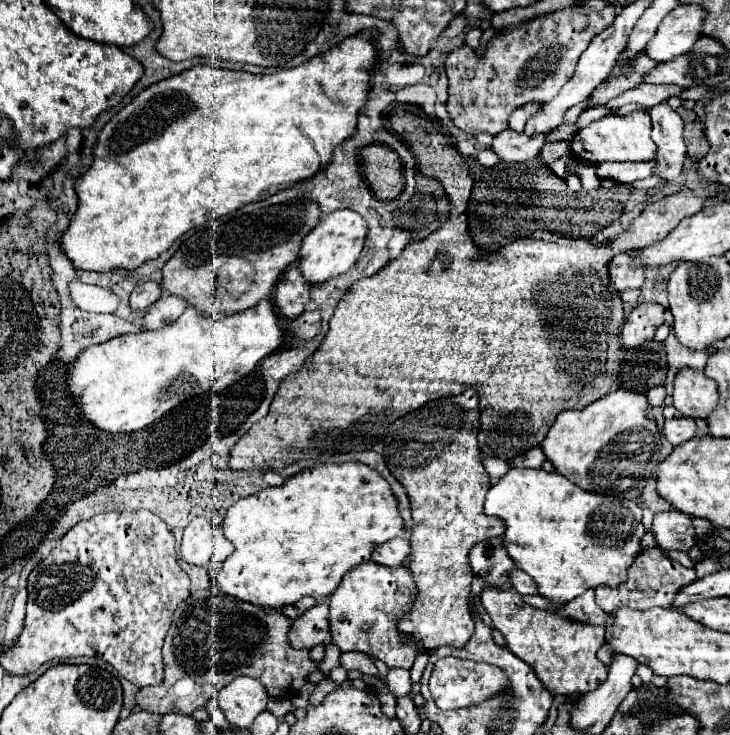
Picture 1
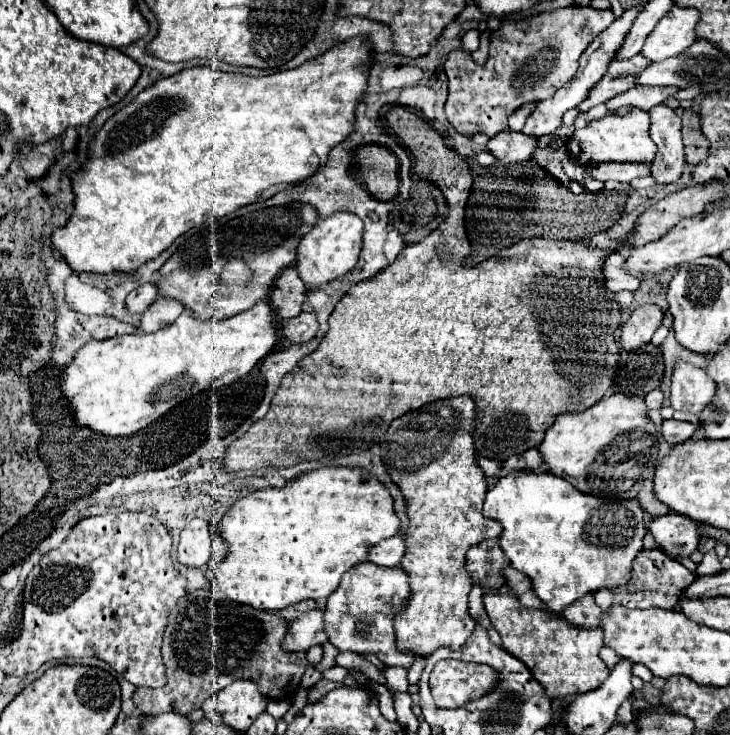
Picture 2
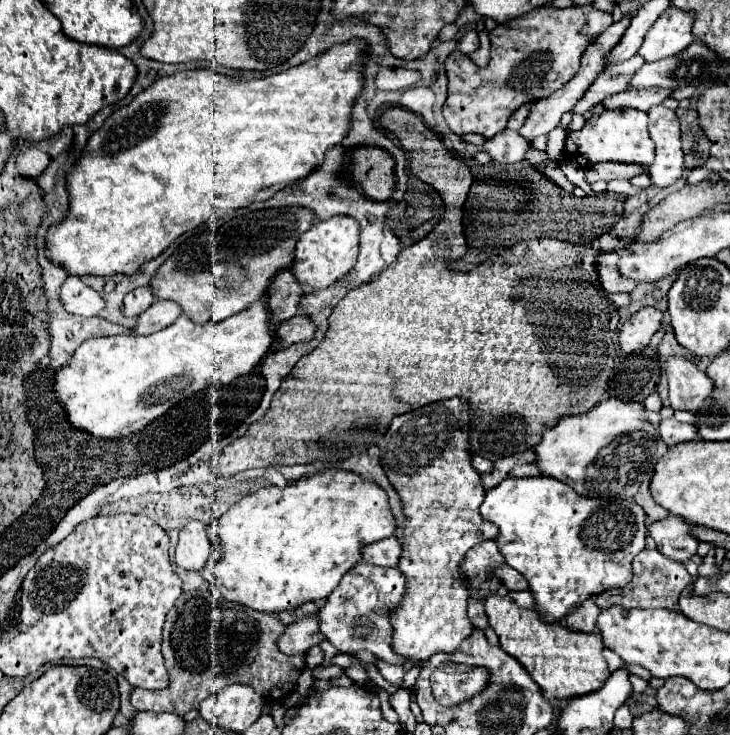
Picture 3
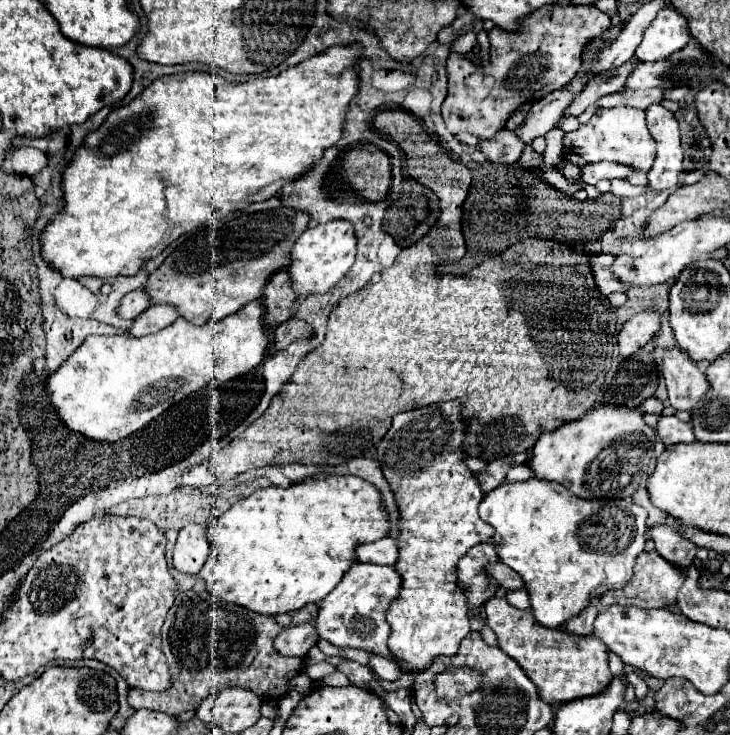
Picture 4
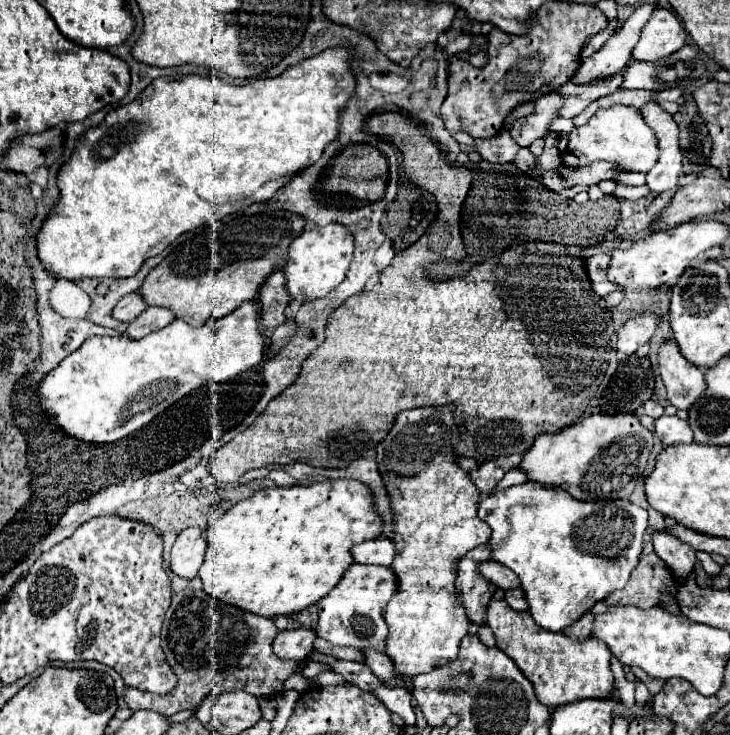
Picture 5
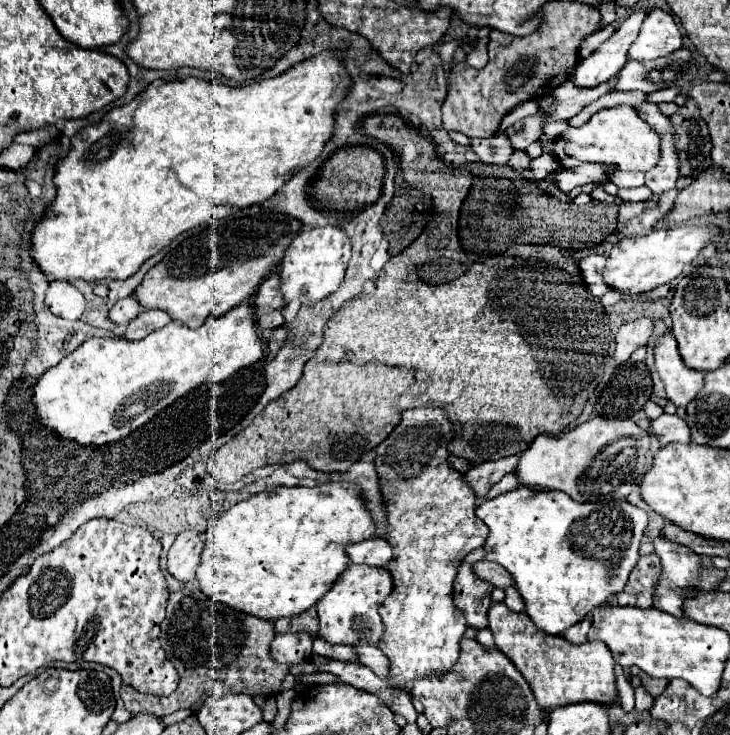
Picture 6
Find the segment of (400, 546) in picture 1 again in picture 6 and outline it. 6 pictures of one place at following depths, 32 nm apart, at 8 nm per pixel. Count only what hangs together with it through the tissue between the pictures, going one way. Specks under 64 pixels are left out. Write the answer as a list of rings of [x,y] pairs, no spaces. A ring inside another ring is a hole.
[[[370,538],[370,540],[358,542],[358,544],[346,546],[346,556],[354,564],[368,564],[368,566],[386,568],[392,558],[392,550],[384,538]]]

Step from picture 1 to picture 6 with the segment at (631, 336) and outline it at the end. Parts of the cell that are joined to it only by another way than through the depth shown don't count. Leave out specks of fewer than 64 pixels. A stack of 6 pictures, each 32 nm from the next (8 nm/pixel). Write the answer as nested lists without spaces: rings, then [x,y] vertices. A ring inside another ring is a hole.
[[[638,318],[634,322],[628,322],[620,326],[616,332],[616,350],[614,360],[616,364],[624,364],[634,350],[644,346],[652,334],[652,318]]]

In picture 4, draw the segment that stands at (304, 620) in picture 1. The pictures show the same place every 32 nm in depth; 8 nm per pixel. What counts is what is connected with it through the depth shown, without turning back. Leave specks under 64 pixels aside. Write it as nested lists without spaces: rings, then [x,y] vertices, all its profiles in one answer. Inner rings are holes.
[[[314,622],[310,626],[294,626],[286,628],[278,634],[274,640],[274,648],[282,656],[294,656],[294,658],[306,658],[308,650],[316,644],[318,634],[314,630]]]

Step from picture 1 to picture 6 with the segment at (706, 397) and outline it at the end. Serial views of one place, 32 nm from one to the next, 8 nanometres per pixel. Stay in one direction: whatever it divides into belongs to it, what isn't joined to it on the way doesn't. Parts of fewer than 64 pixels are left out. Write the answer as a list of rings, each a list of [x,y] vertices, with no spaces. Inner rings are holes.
[[[670,330],[664,332],[654,344],[654,364],[660,380],[664,382],[668,400],[676,406],[686,408],[686,404],[696,398],[698,390],[702,390],[702,374],[684,366]]]

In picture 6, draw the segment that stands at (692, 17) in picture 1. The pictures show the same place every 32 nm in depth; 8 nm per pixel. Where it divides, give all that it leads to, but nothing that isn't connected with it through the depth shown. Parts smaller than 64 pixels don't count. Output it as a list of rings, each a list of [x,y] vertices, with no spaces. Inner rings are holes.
[[[658,8],[648,10],[638,38],[628,50],[632,60],[656,60],[658,56],[668,56],[682,48],[682,32],[676,20]]]

